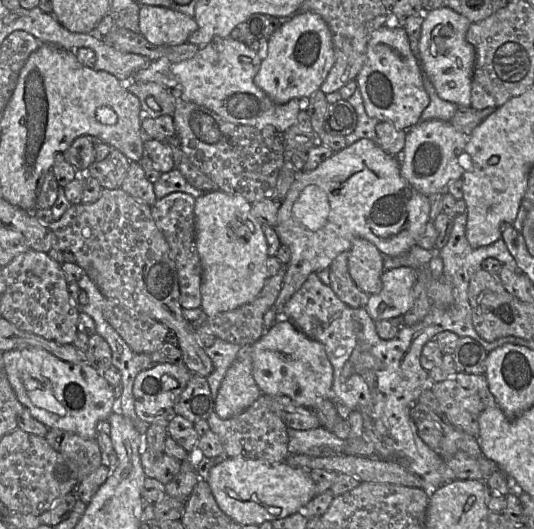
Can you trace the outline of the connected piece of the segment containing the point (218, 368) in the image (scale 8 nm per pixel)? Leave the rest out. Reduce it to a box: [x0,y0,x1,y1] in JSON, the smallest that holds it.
[204,338,241,396]

